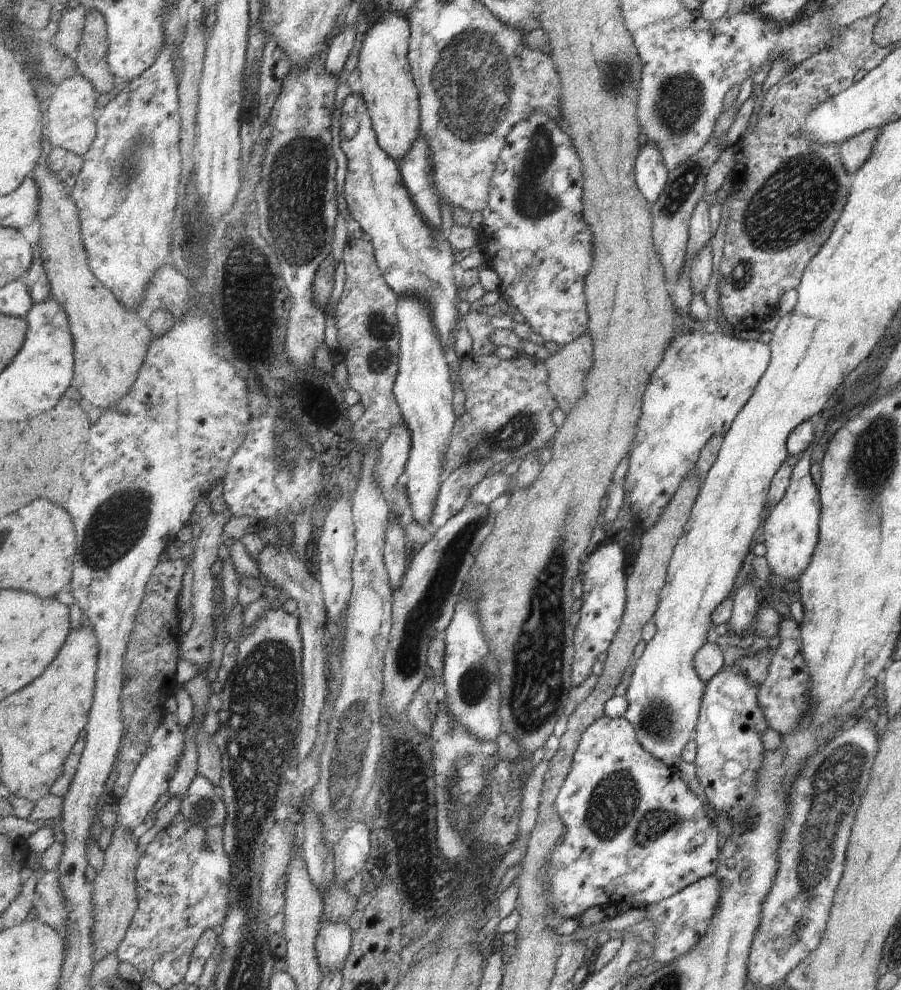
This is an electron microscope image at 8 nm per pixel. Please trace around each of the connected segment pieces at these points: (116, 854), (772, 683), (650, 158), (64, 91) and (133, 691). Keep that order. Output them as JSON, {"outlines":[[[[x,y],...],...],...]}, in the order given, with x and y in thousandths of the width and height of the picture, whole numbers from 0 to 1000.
{"outlines":[[[[139,835],[127,837],[123,852],[119,856],[118,872],[108,880],[104,894],[104,912],[107,913],[107,972],[119,964],[131,960],[142,943],[144,934],[151,926],[154,911],[152,909],[151,882],[156,870],[158,857],[150,844]]],[[[880,626],[866,627],[862,642],[865,643],[865,653],[858,657],[849,687],[840,694],[839,708],[847,718],[849,732],[865,742],[871,743],[885,735],[889,723],[898,715],[898,705],[896,705],[898,681],[896,681],[896,673],[889,665],[886,630]]],[[[718,145],[710,152],[706,166],[706,184],[710,194],[727,206],[743,184],[744,173],[738,166],[736,154],[729,145]]],[[[92,75],[71,81],[58,94],[50,110],[50,138],[59,148],[72,149],[75,155],[93,158],[107,142],[108,125],[105,125],[105,111],[108,110],[109,91]]],[[[195,565],[176,568],[170,576],[170,583],[161,598],[160,608],[151,625],[151,632],[147,644],[142,648],[142,659],[138,665],[138,701],[137,718],[140,739],[131,763],[130,786],[125,794],[125,804],[130,809],[140,801],[142,792],[147,789],[152,774],[164,761],[165,752],[181,731],[185,723],[183,709],[201,694],[194,687],[196,669],[201,666],[200,656],[202,644],[199,630],[199,608],[203,580],[208,578],[210,565]]]]}

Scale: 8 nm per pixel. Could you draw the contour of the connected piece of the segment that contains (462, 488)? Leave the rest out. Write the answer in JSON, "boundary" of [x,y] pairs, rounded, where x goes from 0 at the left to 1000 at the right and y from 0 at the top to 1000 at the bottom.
{"boundary":[[[529,465],[529,467],[523,467],[523,469],[518,469],[518,471],[512,471],[512,473],[504,475],[498,483],[493,483],[492,491],[488,493],[488,501],[485,502],[478,535],[489,533],[497,525],[501,525],[515,514],[515,511],[524,502],[523,497],[525,497],[525,493],[527,493],[534,485],[538,485],[538,482],[543,479],[543,475],[547,473],[548,468],[547,465]]]}

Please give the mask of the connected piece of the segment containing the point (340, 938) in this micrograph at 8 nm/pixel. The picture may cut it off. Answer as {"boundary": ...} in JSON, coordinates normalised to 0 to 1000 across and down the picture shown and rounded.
{"boundary":[[[357,930],[351,954],[358,981],[382,979],[392,955],[390,935],[381,931]]]}

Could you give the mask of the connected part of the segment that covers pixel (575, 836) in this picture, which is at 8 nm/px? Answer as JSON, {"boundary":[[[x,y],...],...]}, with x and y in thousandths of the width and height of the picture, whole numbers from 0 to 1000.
{"boundary":[[[691,723],[684,726],[665,725],[660,731],[654,733],[645,743],[644,757],[637,763],[635,771],[635,781],[630,783],[626,794],[617,807],[617,818],[622,822],[623,830],[627,832],[627,842],[624,848],[614,857],[612,869],[607,871],[607,875],[603,877],[603,881],[607,883],[607,901],[612,905],[614,917],[618,926],[628,926],[642,928],[649,919],[665,915],[673,917],[680,915],[689,921],[718,914],[730,913],[736,909],[747,906],[760,899],[760,897],[769,894],[771,891],[778,890],[778,887],[787,886],[794,881],[796,876],[796,840],[789,834],[789,828],[785,828],[785,824],[780,824],[780,814],[778,814],[778,805],[769,802],[765,794],[760,792],[756,786],[754,776],[743,775],[740,771],[733,767],[726,766],[709,751],[706,736],[703,731]]]}

